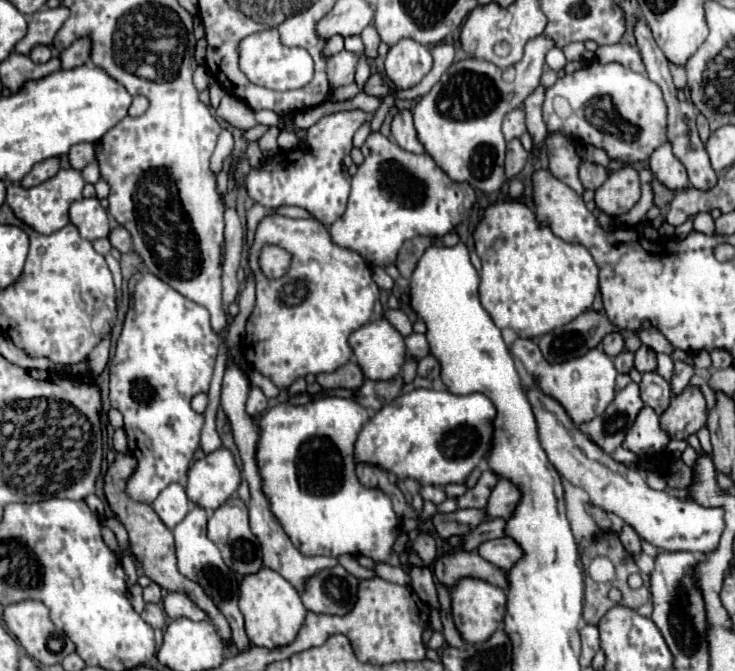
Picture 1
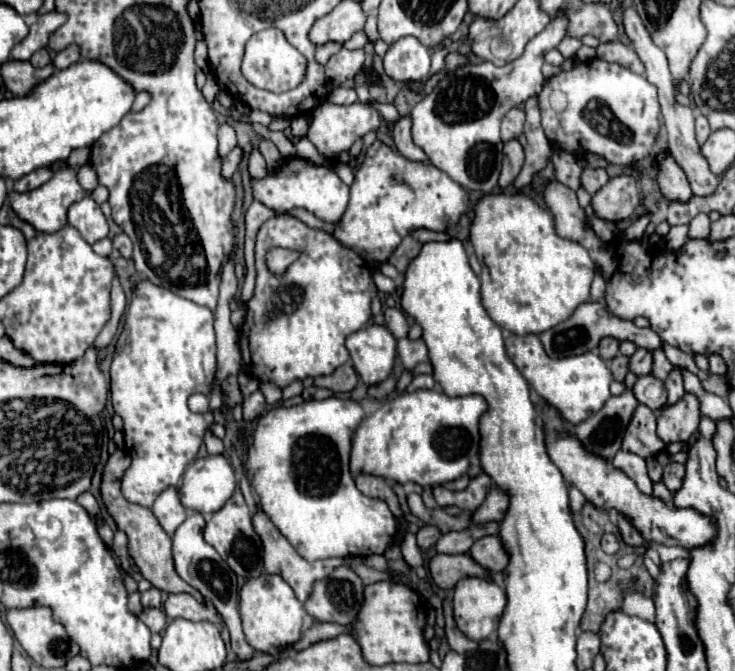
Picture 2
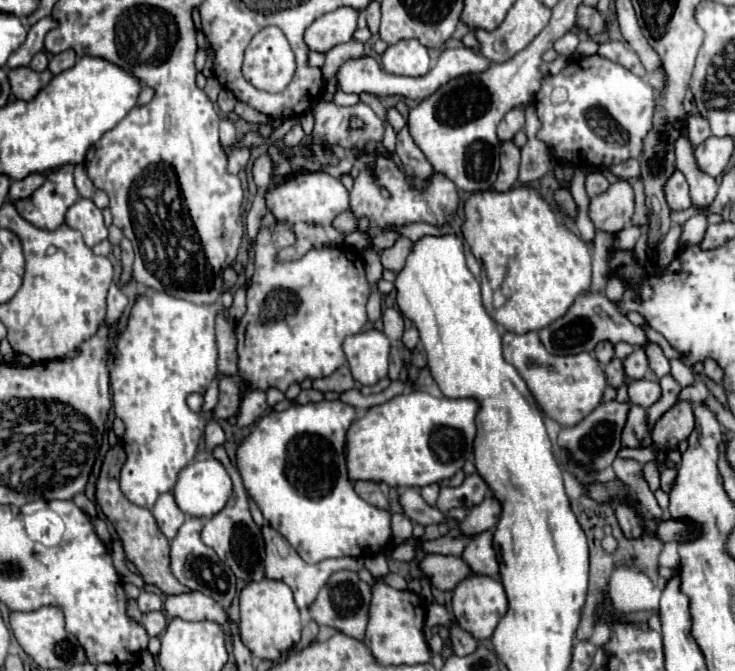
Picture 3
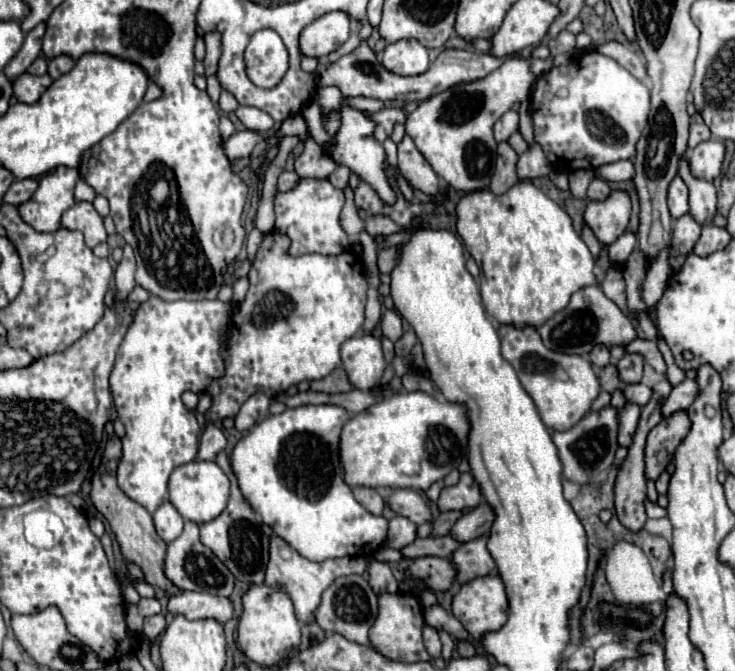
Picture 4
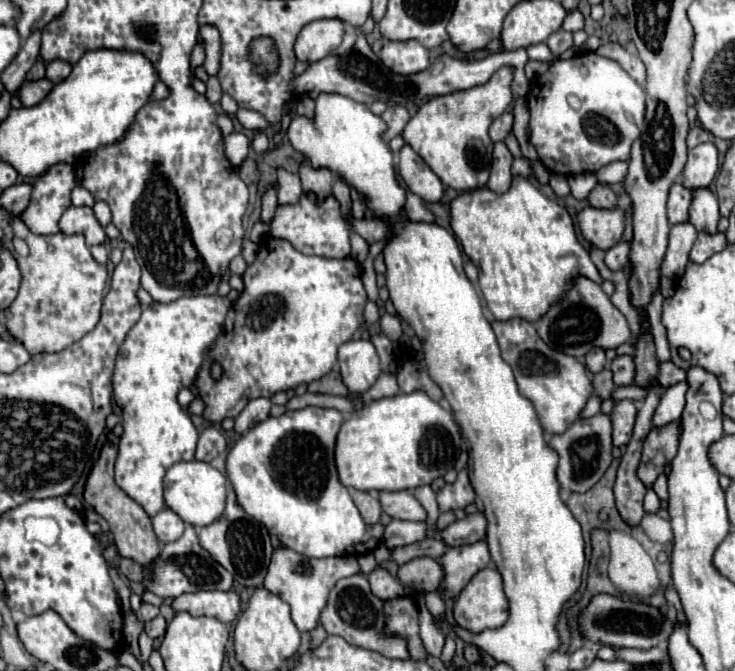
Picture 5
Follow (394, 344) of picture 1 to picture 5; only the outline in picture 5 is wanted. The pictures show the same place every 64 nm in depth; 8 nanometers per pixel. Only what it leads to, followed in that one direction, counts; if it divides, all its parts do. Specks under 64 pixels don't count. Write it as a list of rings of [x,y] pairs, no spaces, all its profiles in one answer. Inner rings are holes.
[[[348,340],[338,350],[338,364],[344,384],[352,394],[366,392],[380,376],[380,360],[370,340]]]

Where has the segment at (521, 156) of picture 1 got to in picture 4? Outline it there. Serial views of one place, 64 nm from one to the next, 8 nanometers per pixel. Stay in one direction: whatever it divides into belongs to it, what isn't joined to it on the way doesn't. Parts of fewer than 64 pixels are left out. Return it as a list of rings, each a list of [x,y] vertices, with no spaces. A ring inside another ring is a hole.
[[[500,142],[498,144],[496,172],[494,172],[492,182],[490,182],[490,190],[494,194],[504,194],[506,190],[510,190],[518,182],[516,162],[518,162],[518,154],[512,150],[512,146],[508,142]]]

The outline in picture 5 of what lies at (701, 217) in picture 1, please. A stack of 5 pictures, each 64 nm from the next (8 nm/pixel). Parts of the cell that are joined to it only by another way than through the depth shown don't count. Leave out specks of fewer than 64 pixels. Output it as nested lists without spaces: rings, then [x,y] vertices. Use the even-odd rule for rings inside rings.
[[[690,222],[674,224],[670,230],[670,244],[668,252],[662,262],[662,276],[664,278],[680,278],[684,274],[684,268],[688,264],[688,254],[692,250],[692,244],[696,240],[698,232]]]

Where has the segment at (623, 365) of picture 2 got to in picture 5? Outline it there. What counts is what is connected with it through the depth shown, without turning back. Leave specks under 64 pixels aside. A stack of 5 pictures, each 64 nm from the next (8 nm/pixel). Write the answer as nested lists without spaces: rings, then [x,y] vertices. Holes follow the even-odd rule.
[[[604,368],[602,372],[594,374],[592,376],[592,382],[594,382],[594,392],[600,398],[610,398],[612,396],[612,390],[616,388],[616,384],[612,380],[612,370],[610,368]]]

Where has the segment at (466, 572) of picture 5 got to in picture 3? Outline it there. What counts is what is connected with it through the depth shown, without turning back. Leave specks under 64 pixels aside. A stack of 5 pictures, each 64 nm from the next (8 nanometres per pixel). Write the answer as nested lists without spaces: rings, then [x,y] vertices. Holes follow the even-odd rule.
[[[482,532],[478,536],[474,536],[464,554],[462,554],[464,562],[472,568],[474,574],[484,574],[484,576],[494,576],[498,574],[500,570],[500,564],[498,564],[498,558],[496,558],[496,552],[492,548],[492,532]]]

